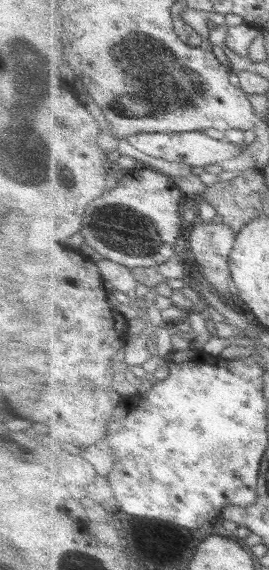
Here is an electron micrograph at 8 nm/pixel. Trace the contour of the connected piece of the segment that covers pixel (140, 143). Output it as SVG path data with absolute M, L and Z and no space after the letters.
M205 132L188 133L140 133L132 135L128 139L132 146L145 154L166 159L166 161L188 164L193 167L206 167L207 165L216 165L220 167L223 161L234 159L242 155L236 143L229 141L218 141L208 137Z

